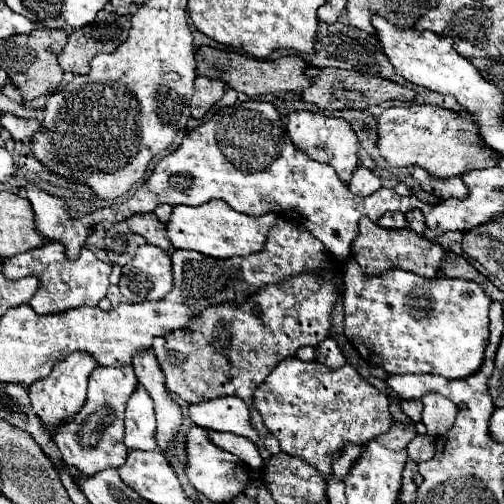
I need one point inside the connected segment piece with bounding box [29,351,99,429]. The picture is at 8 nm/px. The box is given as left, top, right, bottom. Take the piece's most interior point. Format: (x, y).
(62, 394)

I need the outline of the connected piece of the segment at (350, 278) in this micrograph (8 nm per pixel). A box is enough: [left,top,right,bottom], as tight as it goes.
[343,259,491,379]

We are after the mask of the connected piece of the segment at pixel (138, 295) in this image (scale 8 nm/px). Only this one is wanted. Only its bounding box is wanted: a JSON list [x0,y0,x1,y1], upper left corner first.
[119,245,171,303]

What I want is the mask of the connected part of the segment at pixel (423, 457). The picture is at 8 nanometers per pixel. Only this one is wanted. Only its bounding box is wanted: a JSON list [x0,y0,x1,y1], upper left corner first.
[409,435,435,463]

